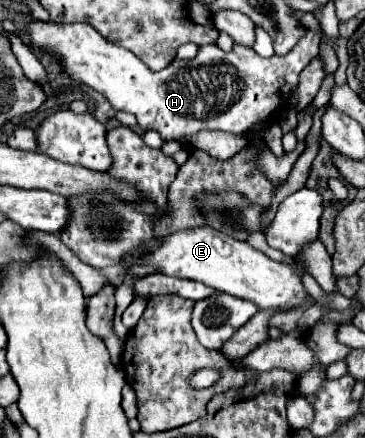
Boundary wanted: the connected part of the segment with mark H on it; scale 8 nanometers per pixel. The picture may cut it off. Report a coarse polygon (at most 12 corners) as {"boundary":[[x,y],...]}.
{"boundary":[[29,24],[75,82],[141,130],[245,134],[319,54],[201,46],[153,72],[87,24]]}

